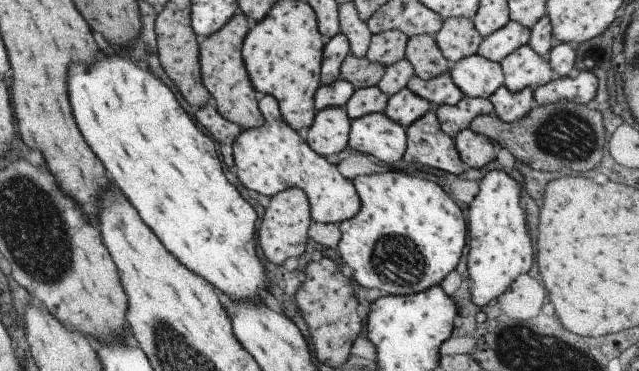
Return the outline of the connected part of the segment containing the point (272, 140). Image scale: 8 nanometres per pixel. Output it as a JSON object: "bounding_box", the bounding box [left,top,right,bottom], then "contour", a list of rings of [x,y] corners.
{"bounding_box":[233,95,361,224],"contour":[[[265,95],[259,101],[259,109],[265,118],[261,127],[242,129],[233,142],[233,157],[238,168],[238,178],[253,194],[260,193],[273,197],[287,188],[301,188],[309,198],[311,217],[319,223],[340,224],[342,221],[354,218],[361,207],[361,200],[353,181],[342,176],[337,165],[326,161],[325,156],[314,152],[313,148],[298,135],[284,119],[279,109],[279,102],[272,95]]]}

